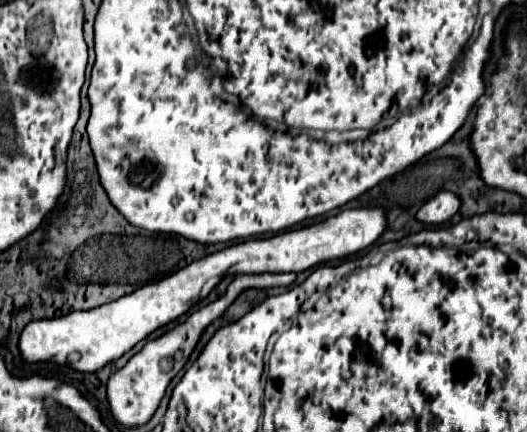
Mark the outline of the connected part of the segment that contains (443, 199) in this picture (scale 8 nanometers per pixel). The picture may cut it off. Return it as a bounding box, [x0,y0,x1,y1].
[417,193,459,223]

